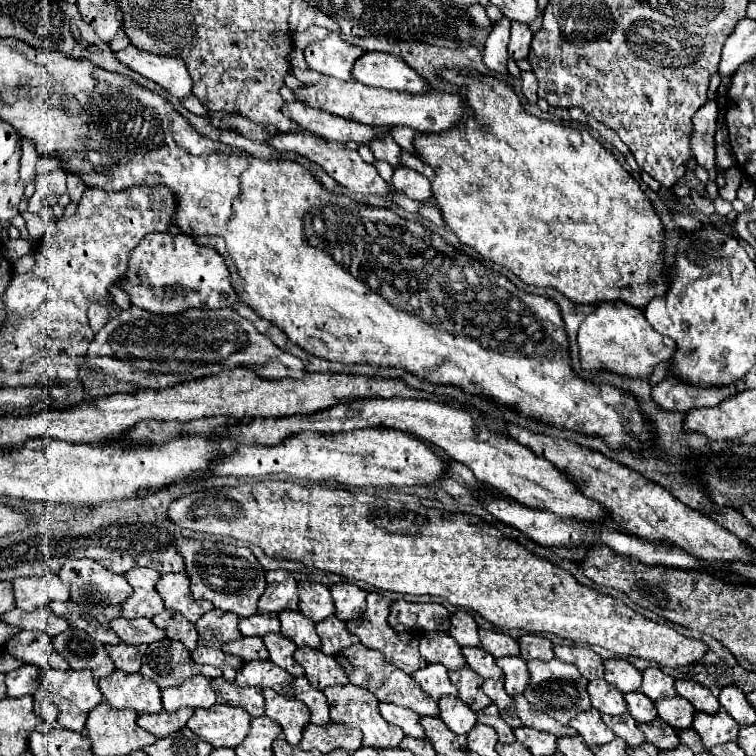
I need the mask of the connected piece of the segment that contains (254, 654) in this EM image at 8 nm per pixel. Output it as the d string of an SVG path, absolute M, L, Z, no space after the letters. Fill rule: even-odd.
M242 637L238 641L222 645L224 653L238 655L244 661L254 661L254 659L268 659L268 651L264 647L264 641L260 637Z

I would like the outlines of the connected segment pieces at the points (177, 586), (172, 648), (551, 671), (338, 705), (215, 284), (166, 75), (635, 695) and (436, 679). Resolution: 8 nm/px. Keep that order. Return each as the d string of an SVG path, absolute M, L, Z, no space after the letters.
M166 573L160 575L156 591L164 599L164 607L180 613L190 623L196 623L204 613L212 609L208 601L196 601L190 593L190 581L184 573Z
M162 639L158 643L148 645L140 673L146 679L158 683L160 689L178 687L194 675L204 675L208 679L222 675L218 667L194 663L184 645L180 641L170 641L170 639Z
M552 659L552 661L528 661L528 673L530 673L530 683L524 691L524 697L530 705L540 709L542 713L550 715L556 719L560 725L568 725L570 719L574 719L580 711L590 709L590 697L586 691L588 681L578 673L578 669L570 663L564 663L562 659Z
M346 685L346 687L326 687L324 695L328 699L328 707L330 707L330 719L334 723L344 723L350 727L358 727L364 733L364 745L366 747L398 747L404 733L402 729L398 729L396 725L390 725L382 719L380 711L378 711L378 699L356 685Z
M148 233L130 253L124 293L132 305L158 315L178 315L186 309L232 309L238 301L222 255L214 247L198 245L184 233Z
M134 45L114 53L120 63L130 67L134 73L162 85L170 95L184 99L192 95L192 79L180 57L162 57L148 51L140 51Z
M632 691L624 695L626 705L628 705L628 713L638 721L638 723L650 723L656 719L656 709L654 709L654 701L650 701L642 691Z
M426 665L422 669L418 669L412 679L418 683L418 687L430 695L432 699L440 699L444 695L458 695L456 687L452 685L452 681L448 679L448 671L442 665Z

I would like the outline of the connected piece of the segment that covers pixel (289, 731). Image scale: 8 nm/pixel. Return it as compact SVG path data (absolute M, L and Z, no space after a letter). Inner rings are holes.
M272 689L264 691L264 701L266 701L266 715L282 727L286 741L290 745L298 745L302 739L302 731L310 721L310 711L306 709L306 705L302 705L302 701L296 699L286 699L274 693Z

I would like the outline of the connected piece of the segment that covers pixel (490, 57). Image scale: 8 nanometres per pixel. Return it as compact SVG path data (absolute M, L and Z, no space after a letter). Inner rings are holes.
M502 17L492 25L492 33L486 39L484 47L484 63L488 69L498 73L508 73L508 39L510 39L510 19Z

